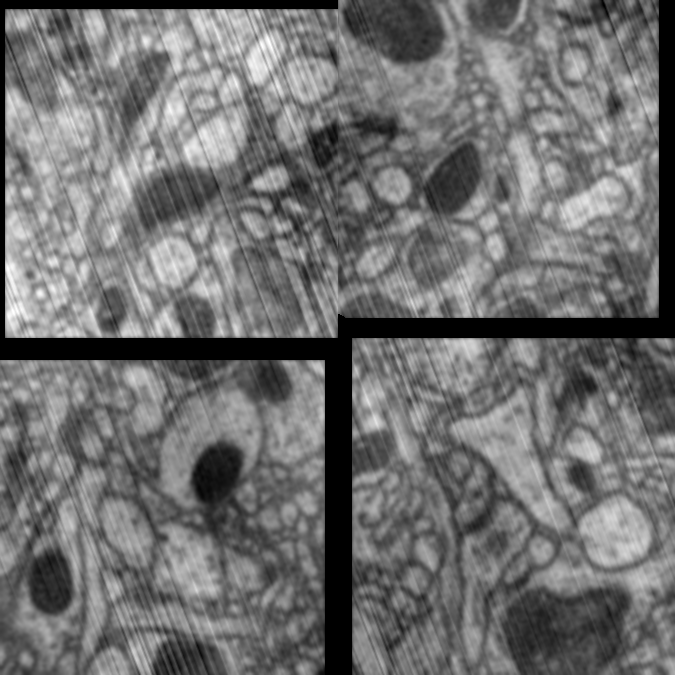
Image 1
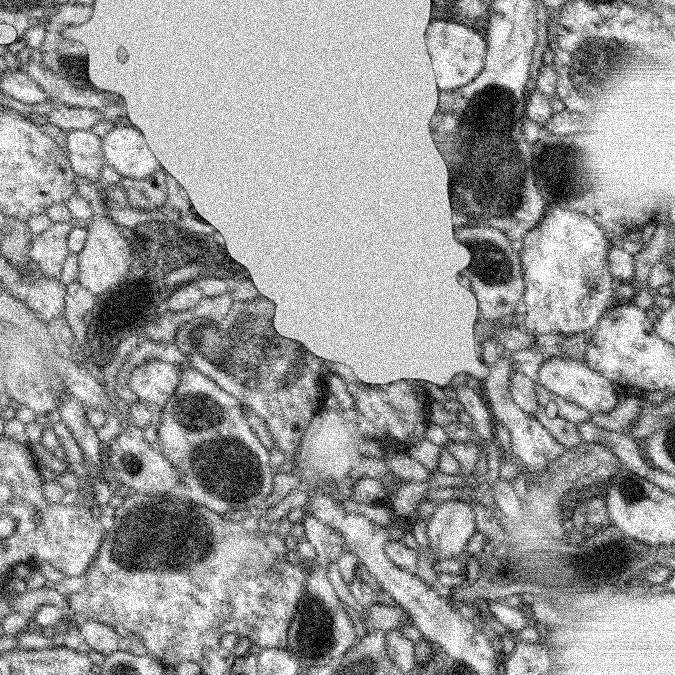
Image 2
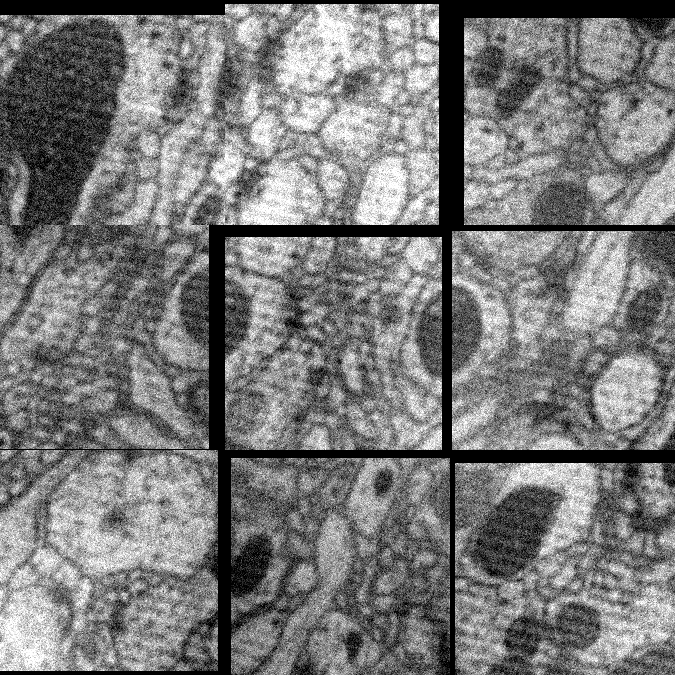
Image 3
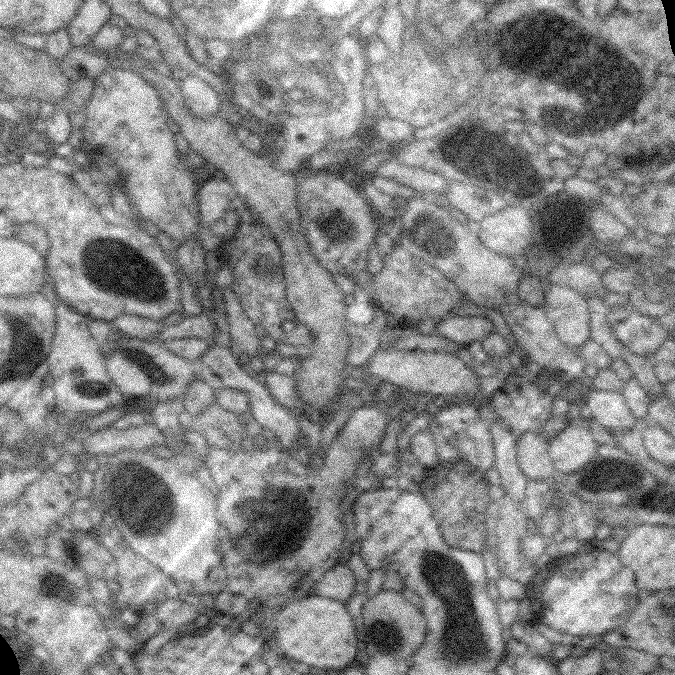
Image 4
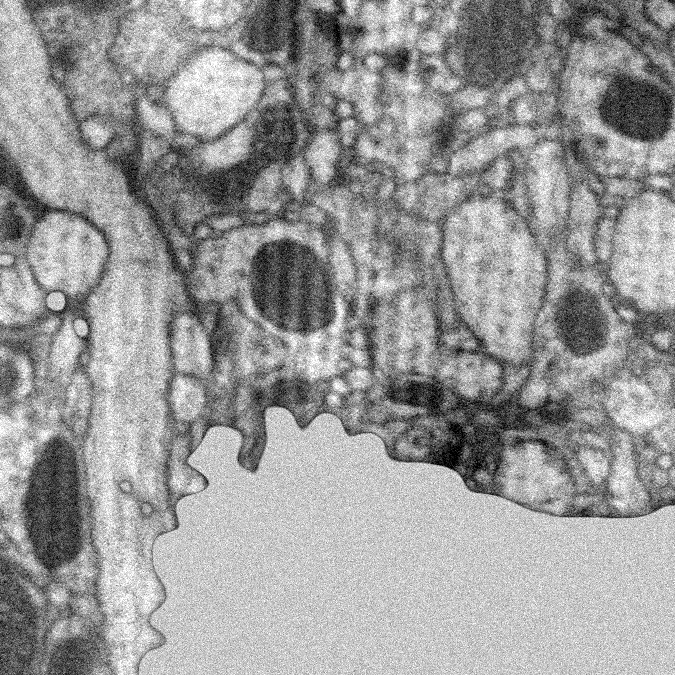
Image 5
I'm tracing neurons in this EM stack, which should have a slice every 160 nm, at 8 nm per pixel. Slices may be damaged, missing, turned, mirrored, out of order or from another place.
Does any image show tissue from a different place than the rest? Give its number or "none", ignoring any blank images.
5

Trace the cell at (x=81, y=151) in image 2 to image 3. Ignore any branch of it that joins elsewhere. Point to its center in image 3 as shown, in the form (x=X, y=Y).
(x=418, y=80)

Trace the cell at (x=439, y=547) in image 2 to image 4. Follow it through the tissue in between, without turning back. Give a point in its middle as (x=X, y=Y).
(x=200, y=97)

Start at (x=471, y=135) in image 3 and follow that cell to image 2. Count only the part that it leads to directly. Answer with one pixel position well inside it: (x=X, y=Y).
(x=128, y=148)

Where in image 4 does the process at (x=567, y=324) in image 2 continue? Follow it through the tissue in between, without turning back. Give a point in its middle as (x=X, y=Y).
(x=166, y=515)

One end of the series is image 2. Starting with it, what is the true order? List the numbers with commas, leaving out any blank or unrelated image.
2, 1, 4, 3

